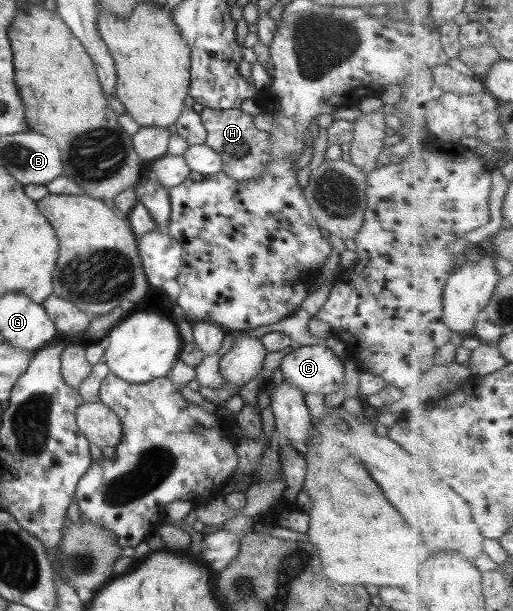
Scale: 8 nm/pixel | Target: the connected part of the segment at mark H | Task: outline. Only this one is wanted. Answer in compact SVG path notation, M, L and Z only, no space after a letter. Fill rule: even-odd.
M202 108L199 118L205 129L205 141L212 151L221 157L221 170L236 181L256 179L265 172L269 162L269 135L253 124L254 115L244 113L240 108L215 110Z

